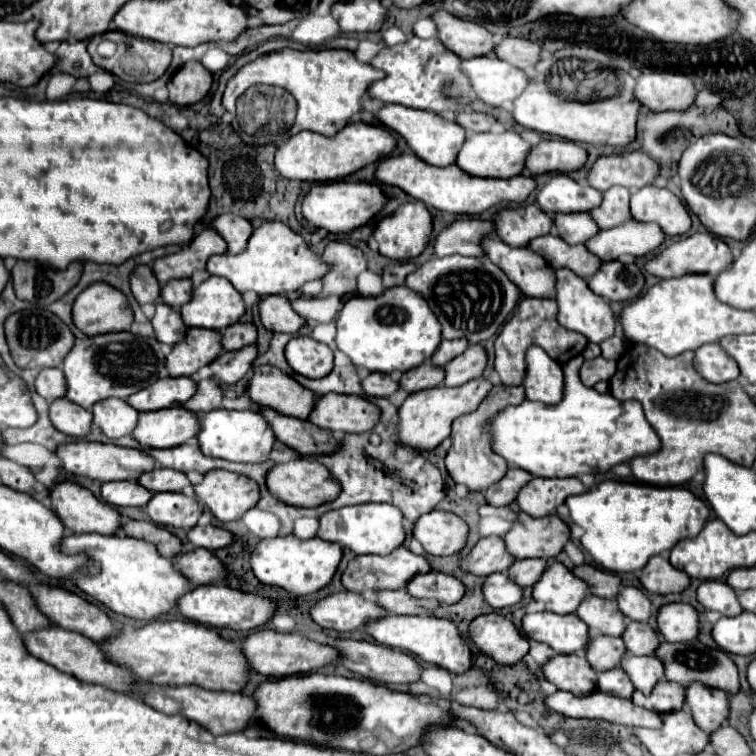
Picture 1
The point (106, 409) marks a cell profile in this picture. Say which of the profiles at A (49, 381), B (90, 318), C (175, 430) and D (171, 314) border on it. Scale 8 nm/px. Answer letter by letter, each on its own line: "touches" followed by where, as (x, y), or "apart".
A: apart
B: apart
C: touches (136, 424)
D: apart

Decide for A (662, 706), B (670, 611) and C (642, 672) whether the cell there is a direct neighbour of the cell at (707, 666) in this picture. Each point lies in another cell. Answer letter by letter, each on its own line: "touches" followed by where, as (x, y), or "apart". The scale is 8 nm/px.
A: touches (678, 683)
B: touches (677, 642)
C: touches (661, 662)

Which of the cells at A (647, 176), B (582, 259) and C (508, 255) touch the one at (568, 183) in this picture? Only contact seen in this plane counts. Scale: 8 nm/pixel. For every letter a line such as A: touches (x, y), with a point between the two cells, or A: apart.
A: touches (594, 187)
B: apart
C: apart

